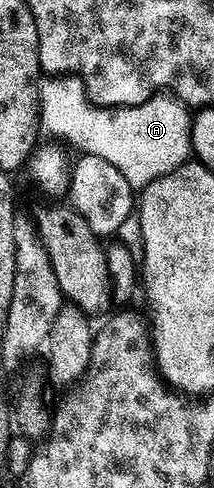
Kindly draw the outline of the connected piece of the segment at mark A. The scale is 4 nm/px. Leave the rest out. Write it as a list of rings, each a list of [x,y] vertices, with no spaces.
[[[74,76],[43,77],[39,81],[39,122],[42,130],[49,131],[53,134],[50,136],[58,137],[64,144],[72,143],[77,149],[76,152],[105,157],[109,165],[121,169],[121,177],[125,177],[125,181],[129,181],[133,189],[142,189],[157,177],[177,169],[192,158],[192,118],[192,112],[187,104],[180,103],[167,93],[156,94],[145,102],[138,103],[136,107],[97,107],[87,98],[83,83]]]

